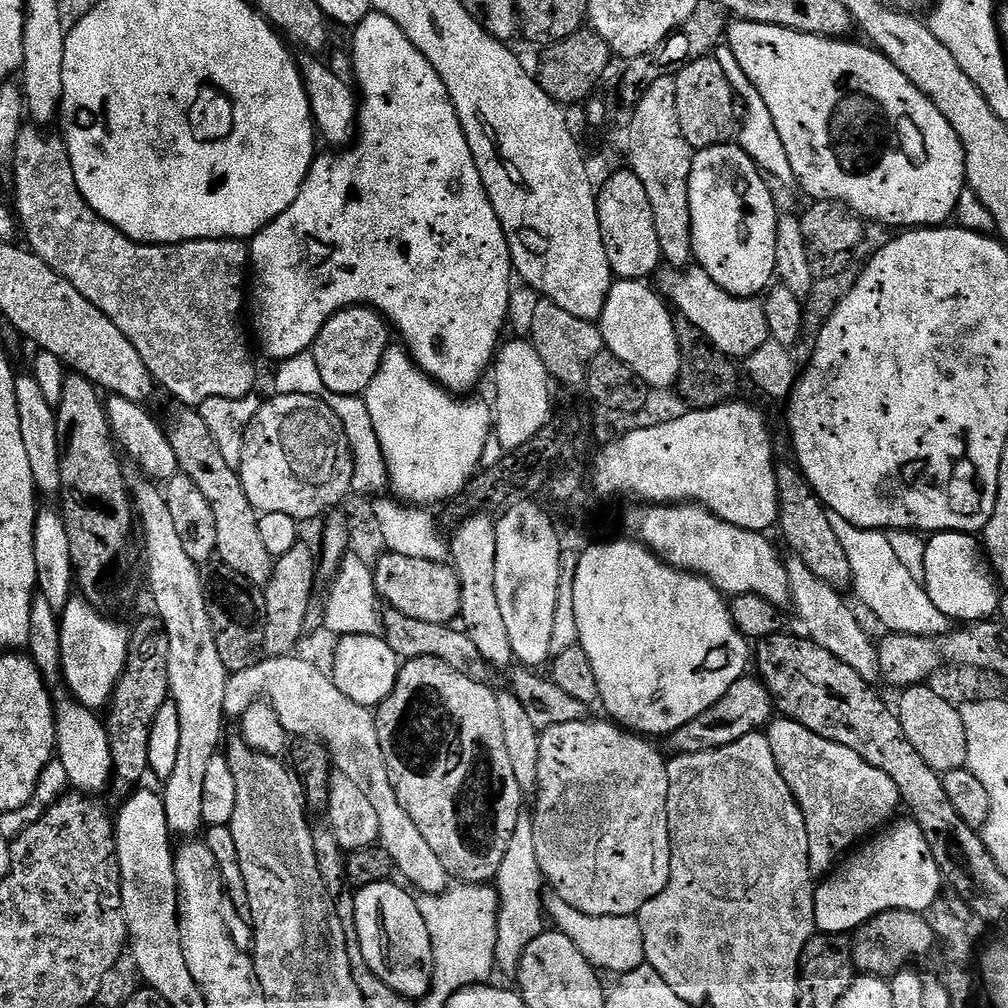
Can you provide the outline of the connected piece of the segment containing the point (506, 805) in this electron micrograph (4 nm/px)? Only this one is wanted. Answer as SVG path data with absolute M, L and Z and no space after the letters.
M433 656L426 658L414 658L401 663L398 682L394 682L394 690L390 690L390 698L386 698L375 709L376 729L378 730L378 742L382 742L382 754L386 758L386 766L390 774L390 782L394 786L394 794L398 794L398 802L414 818L414 826L426 838L430 850L438 854L442 866L449 868L451 875L457 881L470 884L488 884L495 881L498 870L502 866L502 858L506 858L506 846L510 846L510 837L514 835L514 826L518 826L518 818L525 807L525 793L520 791L518 778L514 778L514 762L510 762L506 741L502 735L502 721L498 715L497 693L491 692L488 684L478 682L474 678L466 678L466 674L458 674L454 666L446 666Z

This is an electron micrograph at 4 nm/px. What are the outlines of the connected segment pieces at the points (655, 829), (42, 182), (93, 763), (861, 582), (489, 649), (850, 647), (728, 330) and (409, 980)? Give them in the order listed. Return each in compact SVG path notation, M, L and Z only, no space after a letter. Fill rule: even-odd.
M585 718L555 724L552 728L543 729L538 750L538 782L540 787L535 793L536 808L534 807L534 823L536 825L536 845L538 846L538 862L540 873L543 874L547 887L562 898L562 902L570 902L570 906L583 908L591 916L636 916L666 886L670 878L670 862L672 861L672 839L668 829L668 766L663 751L655 748L655 743L645 737L625 730L615 722L592 720Z
M36 126L24 127L20 131L20 137L16 143L16 154L10 165L12 184L16 187L14 211L18 217L19 227L22 229L22 236L28 239L27 247L35 252L38 258L42 258L42 262L46 262L46 266L50 266L58 275L66 278L66 282L70 282L70 286L74 286L74 290L78 290L78 294L82 294L91 304L98 306L98 310L102 310L102 314L106 314L106 318L110 318L114 322L114 326L118 326L118 330L122 330L122 334L126 334L126 338L134 346L134 350L138 350L142 362L146 362L148 373L152 375L153 381L159 387L161 384L170 395L177 396L181 400L179 402L181 405L198 406L211 396L214 398L242 398L249 395L255 389L252 387L256 384L256 368L252 365L251 354L248 353L248 340L244 337L243 330L240 329L240 311L243 308L245 311L246 308L246 277L250 272L249 245L244 240L187 240L181 244L137 244L135 240L119 232L113 224L107 224L106 221L100 219L99 214L84 201L76 185L74 166L68 160L68 147L65 146L59 135L47 136L44 132L47 131Z
M75 698L57 699L54 704L56 713L56 756L66 766L68 783L73 789L84 794L97 794L114 776L112 751L108 741L108 730L103 719L100 720L93 709L81 704Z
M833 512L828 513L830 526L834 526L834 534L838 534L838 542L842 550L846 550L846 558L850 558L852 571L851 587L856 588L856 596L888 627L887 631L901 636L941 636L950 630L950 619L934 606L930 594L921 581L926 574L926 540L915 530L892 530L885 535L874 528L859 528L846 518Z
M472 514L467 518L459 521L457 530L453 536L450 536L450 563L455 568L456 573L460 575L460 585L462 586L462 606L460 607L459 619L464 620L462 623L463 631L468 633L470 642L474 642L474 646L478 646L478 654L482 654L482 658L486 658L486 662L493 669L504 668L508 663L513 663L514 657L512 655L512 647L510 646L510 634L506 630L506 621L502 619L502 609L498 607L498 590L494 590L494 566L496 565L496 559L498 558L498 538L496 537L496 520L493 517L484 516L485 514Z
M799 557L791 559L786 562L787 581L790 582L791 603L796 606L805 628L803 631L816 645L830 650L830 654L856 670L867 684L875 685L881 679L881 674L874 640L872 644L857 616L841 597L843 595L839 589L830 587L824 579L818 578Z
M668 266L659 276L658 291L661 297L679 315L694 322L694 326L698 326L698 330L702 330L705 338L724 356L736 362L743 361L754 354L754 350L758 350L762 342L769 340L766 310L759 299L732 296L713 282L710 274L706 274L706 270L699 266L692 266L687 270Z
M385 882L359 889L355 893L354 936L360 939L360 952L368 963L367 971L382 978L398 994L416 1002L428 995L432 985L434 950L430 930L426 930L422 910L418 910L416 905L417 897L407 887L404 888L399 888L396 882Z

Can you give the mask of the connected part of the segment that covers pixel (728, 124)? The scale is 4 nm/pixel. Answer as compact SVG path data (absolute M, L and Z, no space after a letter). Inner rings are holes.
M715 58L692 60L674 76L678 126L694 150L729 143L738 132L738 97Z

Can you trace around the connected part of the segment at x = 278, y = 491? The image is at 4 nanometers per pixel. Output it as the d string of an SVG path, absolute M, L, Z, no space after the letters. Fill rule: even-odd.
M276 394L273 397L273 400L265 399L261 403L258 414L254 414L246 430L246 446L242 446L242 462L238 469L242 490L246 490L246 498L250 498L257 513L290 514L290 518L298 522L323 517L339 509L336 507L352 492L354 458L346 430L338 414L317 396Z

